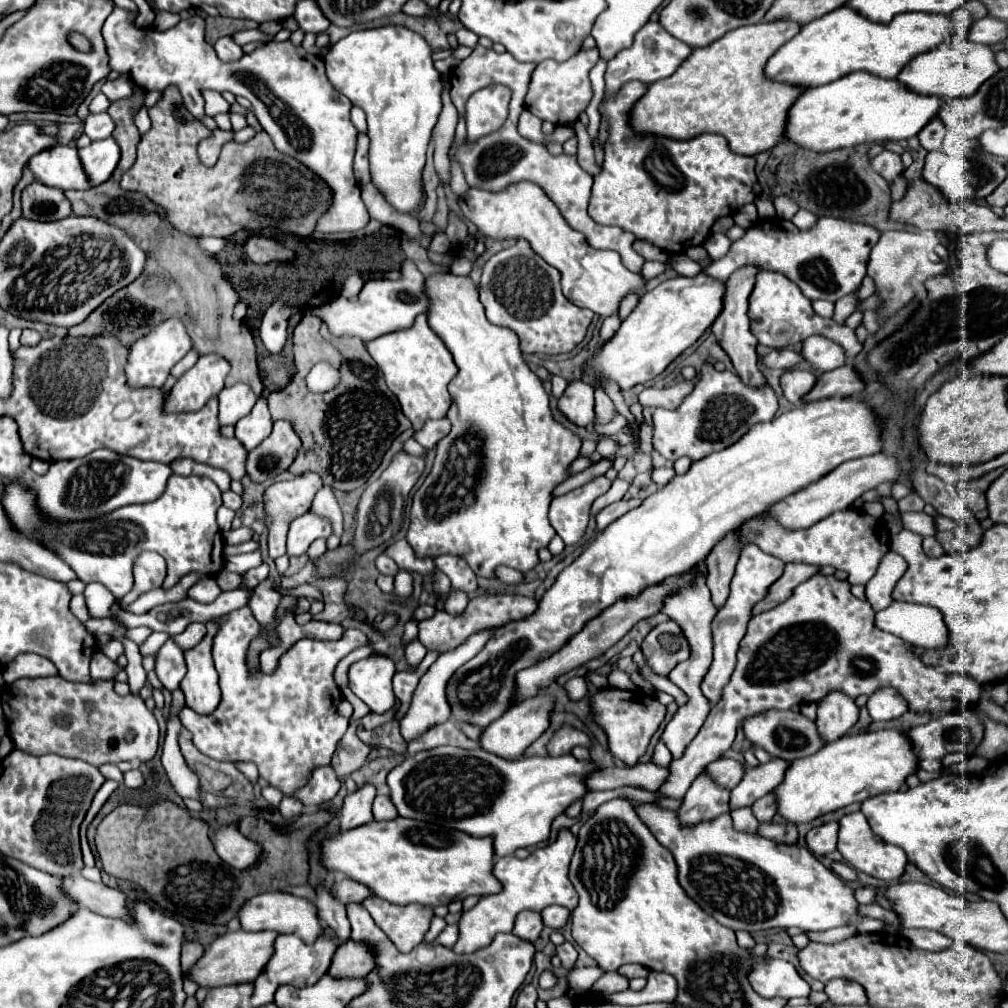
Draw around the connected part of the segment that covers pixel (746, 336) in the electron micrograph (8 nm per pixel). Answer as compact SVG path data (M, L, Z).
M744 267L738 269L726 283L724 283L724 295L722 295L722 311L716 317L716 321L712 323L712 333L716 335L718 343L722 345L722 349L728 353L728 357L732 359L738 375L742 375L742 381L748 385L762 385L766 383L764 375L758 371L756 367L756 339L750 333L750 325L748 325L748 317L746 317L746 307L748 307L748 295L754 287L754 275L758 273L756 267Z

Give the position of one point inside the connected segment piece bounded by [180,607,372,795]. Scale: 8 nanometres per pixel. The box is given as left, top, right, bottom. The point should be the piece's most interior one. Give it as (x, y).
(287, 723)

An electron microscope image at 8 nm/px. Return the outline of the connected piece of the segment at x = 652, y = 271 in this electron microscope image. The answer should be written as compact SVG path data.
M646 261L646 263L642 265L640 275L642 275L642 279L644 279L644 281L650 281L652 277L660 275L662 271L664 271L664 265L662 265L662 263L656 263L656 261Z

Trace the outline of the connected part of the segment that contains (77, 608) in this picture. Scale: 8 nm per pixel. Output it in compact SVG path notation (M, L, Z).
M74 595L70 603L72 603L72 605L70 605L70 607L72 607L72 613L74 613L80 621L92 619L90 613L88 613L88 607L86 607L86 599L84 599L84 595Z

